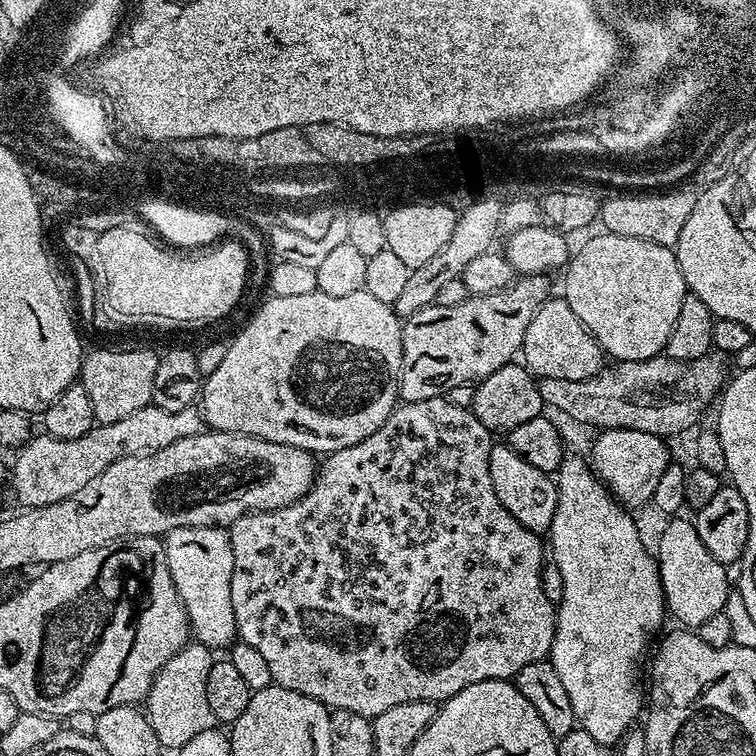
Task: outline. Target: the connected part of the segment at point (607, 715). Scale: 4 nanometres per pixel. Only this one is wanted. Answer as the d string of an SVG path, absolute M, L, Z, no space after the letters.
M565 455L564 461L560 463L560 470L555 473L554 479L556 481L556 513L552 519L552 527L550 529L550 537L552 536L552 544L550 540L550 556L551 559L552 556L556 559L556 568L560 571L560 600L558 596L556 629L554 630L554 642L552 643L550 659L554 670L558 670L558 678L562 678L562 687L566 689L566 694L570 698L570 706L574 706L577 725L584 728L586 734L590 734L590 738L594 738L594 742L598 742L601 746L609 746L608 744L616 746L621 743L633 725L635 725L632 723L635 722L636 715L638 715L637 720L641 715L640 655L644 652L644 644L650 643L652 635L663 626L664 616L666 620L664 587L660 581L660 565L657 557L653 553L652 556L648 553L648 548L644 545L643 538L640 537L639 526L632 521L631 514L627 512L629 509L612 495L608 485L592 471L591 463L585 457L583 460L580 456Z

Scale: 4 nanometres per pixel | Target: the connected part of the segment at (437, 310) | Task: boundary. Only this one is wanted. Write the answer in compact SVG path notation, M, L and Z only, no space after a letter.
M524 274L513 279L503 291L491 295L469 295L468 299L458 302L453 308L438 303L429 304L407 317L403 321L399 399L404 402L422 402L426 398L444 396L450 388L479 382L509 363L515 357L512 355L515 352L517 355L524 347L526 326L530 326L530 318L534 318L540 305L549 299L548 279L544 274Z

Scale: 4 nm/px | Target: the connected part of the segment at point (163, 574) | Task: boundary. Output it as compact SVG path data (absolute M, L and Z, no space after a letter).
M167 562L154 564L152 572L152 584L150 584L150 602L144 610L144 616L138 626L138 638L136 646L132 650L132 656L128 658L122 682L116 684L114 696L112 696L112 708L119 704L135 705L147 697L151 690L152 680L156 672L165 664L165 661L185 647L190 640L190 629L188 627L188 616L184 613L174 582L170 578L170 570Z

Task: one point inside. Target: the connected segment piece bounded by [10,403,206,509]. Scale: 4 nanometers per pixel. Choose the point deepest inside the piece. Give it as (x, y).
(47, 469)

